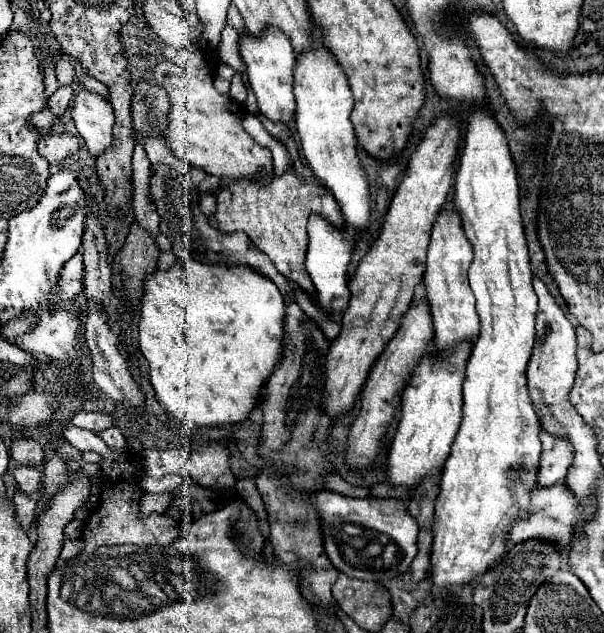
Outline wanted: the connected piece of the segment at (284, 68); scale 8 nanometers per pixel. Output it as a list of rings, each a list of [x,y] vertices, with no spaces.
[[[266,29],[262,37],[248,37],[240,43],[240,55],[248,67],[248,81],[258,99],[260,113],[272,121],[292,123],[296,119],[296,99],[292,91],[296,55],[290,39],[278,29]]]

